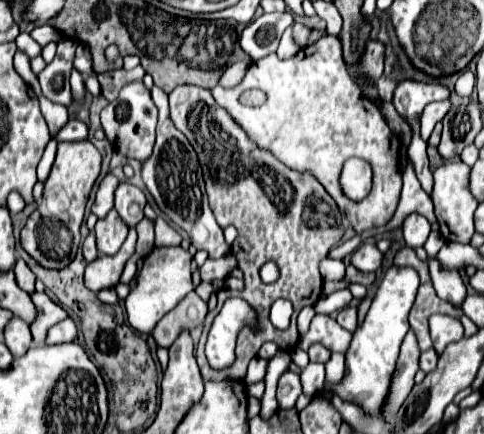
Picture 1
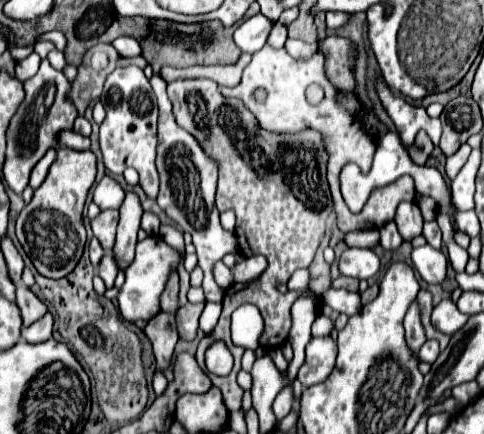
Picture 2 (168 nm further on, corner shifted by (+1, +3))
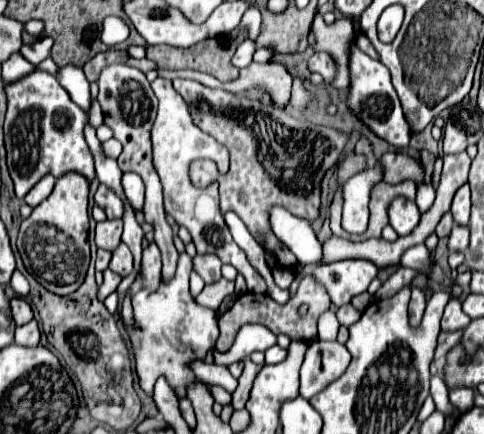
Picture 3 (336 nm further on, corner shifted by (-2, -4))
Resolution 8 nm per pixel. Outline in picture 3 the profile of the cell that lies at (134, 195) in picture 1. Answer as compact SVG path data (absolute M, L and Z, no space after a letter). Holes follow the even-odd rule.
M121 243L121 245L113 251L109 269L115 271L115 273L121 275L121 277L127 277L127 275L133 271L133 253L131 253L131 249L129 249L125 243Z

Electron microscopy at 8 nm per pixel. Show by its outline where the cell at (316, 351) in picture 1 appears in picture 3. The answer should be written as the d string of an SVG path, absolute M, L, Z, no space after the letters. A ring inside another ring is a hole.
M313 341L301 367L301 397L311 399L339 379L351 361L345 345L337 341Z

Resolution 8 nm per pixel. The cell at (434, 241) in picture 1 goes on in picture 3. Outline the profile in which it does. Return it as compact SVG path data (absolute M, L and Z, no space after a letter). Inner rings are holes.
M447 213L447 215L443 215L443 219L439 221L439 225L437 225L437 229L435 229L435 235L437 235L439 239L441 239L441 237L449 237L451 227L453 227L453 217L451 217L451 213Z

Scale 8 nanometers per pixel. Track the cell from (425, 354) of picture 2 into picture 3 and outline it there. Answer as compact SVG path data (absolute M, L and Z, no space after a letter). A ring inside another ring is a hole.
M453 331L453 333L439 333L439 339L437 339L437 347L435 347L435 365L441 369L445 365L445 355L461 341L461 335L463 331Z

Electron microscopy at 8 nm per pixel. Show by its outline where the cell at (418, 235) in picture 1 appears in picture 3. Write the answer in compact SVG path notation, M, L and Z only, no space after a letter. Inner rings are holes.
M399 197L389 207L389 223L401 237L409 235L419 225L419 219L421 219L421 213L419 213L417 205L409 199Z

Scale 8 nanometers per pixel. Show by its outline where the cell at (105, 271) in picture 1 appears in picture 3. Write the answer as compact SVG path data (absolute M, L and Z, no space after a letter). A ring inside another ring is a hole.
M107 269L107 271L103 271L103 283L101 283L101 287L99 287L99 299L101 301L105 301L105 297L109 297L115 289L117 289L117 285L121 283L121 277L119 275L115 275L111 269Z

